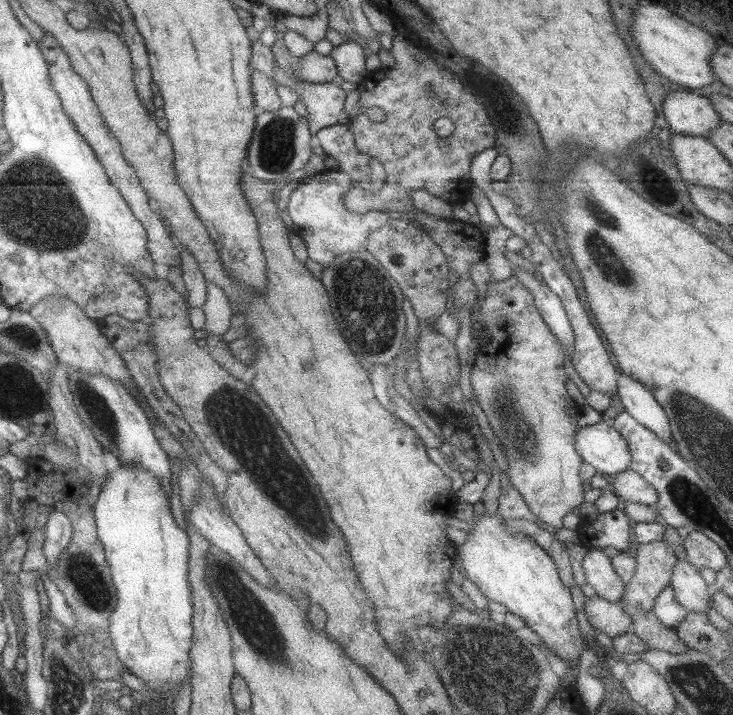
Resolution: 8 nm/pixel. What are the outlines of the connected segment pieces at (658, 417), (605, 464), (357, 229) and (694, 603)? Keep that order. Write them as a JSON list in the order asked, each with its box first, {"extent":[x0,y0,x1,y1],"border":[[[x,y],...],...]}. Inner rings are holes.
[{"extent":[616,372,672,445],"border":[[[619,372],[616,378],[616,393],[625,412],[655,436],[661,437],[663,442],[672,445],[667,415],[661,405],[657,404],[651,391]]]},{"extent":[574,420,631,477],"border":[[[603,420],[576,427],[574,448],[582,462],[590,464],[605,477],[622,473],[629,466],[631,454],[620,432]]]},{"extent":[286,170,389,268],"border":[[[339,170],[307,175],[293,189],[287,200],[286,210],[293,226],[299,228],[305,254],[317,262],[320,268],[332,264],[333,259],[347,252],[363,252],[366,240],[374,230],[379,230],[389,215],[386,212],[371,210],[363,214],[349,212],[341,200],[342,194],[351,187],[350,176]]]},{"extent":[668,559,711,615],"border":[[[678,559],[672,568],[668,586],[673,590],[675,600],[686,611],[706,615],[711,588],[704,584],[699,569],[685,559]]]}]

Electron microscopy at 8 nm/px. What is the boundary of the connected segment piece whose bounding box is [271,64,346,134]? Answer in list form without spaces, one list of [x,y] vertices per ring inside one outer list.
[[[278,64],[274,67],[273,72],[271,78],[276,84],[289,86],[306,106],[310,134],[337,126],[344,114],[343,100],[346,95],[337,81],[315,84],[297,80],[286,75]]]

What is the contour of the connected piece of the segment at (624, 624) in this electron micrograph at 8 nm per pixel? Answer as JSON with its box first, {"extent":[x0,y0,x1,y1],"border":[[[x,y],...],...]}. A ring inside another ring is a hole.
{"extent":[584,596,633,637],"border":[[[597,596],[585,597],[584,611],[589,624],[610,637],[630,632],[633,627],[633,621],[619,602],[612,603]]]}

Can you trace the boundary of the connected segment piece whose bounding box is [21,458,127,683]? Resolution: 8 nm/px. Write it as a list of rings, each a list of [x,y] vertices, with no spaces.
[[[31,458],[31,460],[27,460],[25,476],[26,483],[28,484],[26,487],[27,496],[21,501],[24,507],[23,516],[27,524],[32,525],[31,522],[34,522],[39,527],[43,526],[51,511],[61,511],[68,516],[72,528],[71,540],[59,553],[57,564],[48,566],[46,569],[47,576],[55,584],[59,592],[63,594],[66,605],[71,608],[76,618],[76,625],[72,633],[75,642],[78,644],[78,649],[82,652],[83,658],[92,672],[95,683],[104,680],[118,680],[121,673],[127,670],[114,651],[108,631],[109,615],[116,607],[116,590],[113,586],[110,568],[104,555],[104,548],[96,536],[93,509],[89,508],[90,504],[93,505],[95,502],[95,498],[100,491],[100,485],[97,482],[92,482],[92,479],[89,477],[78,478],[74,473],[75,471],[71,467],[55,466],[54,464],[53,466],[49,466],[43,458]]]

